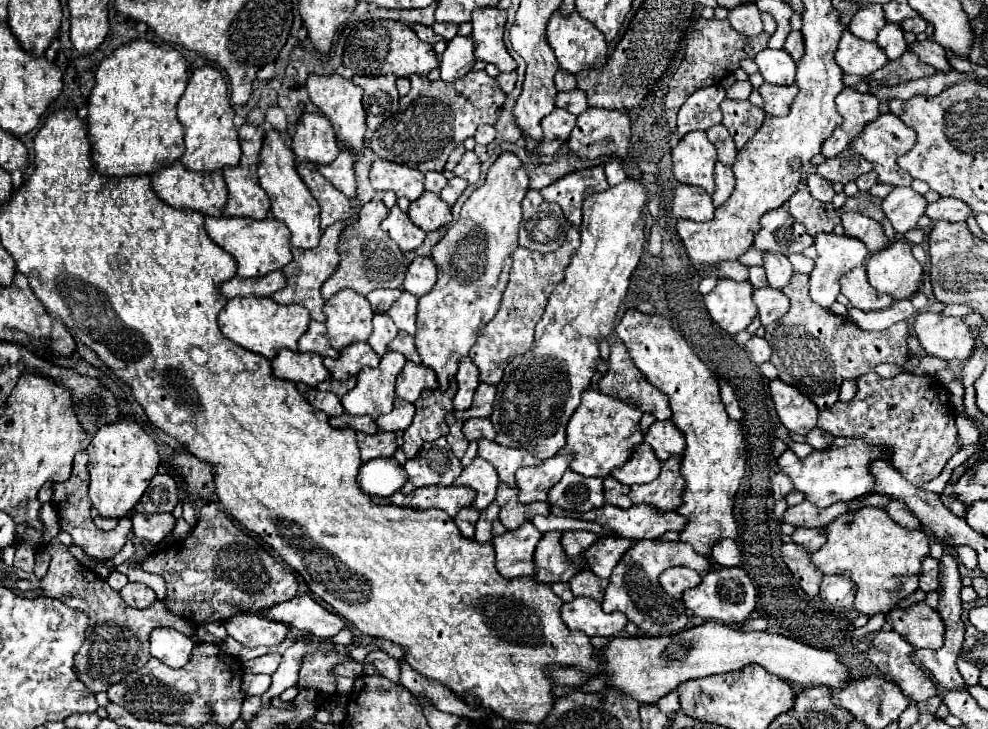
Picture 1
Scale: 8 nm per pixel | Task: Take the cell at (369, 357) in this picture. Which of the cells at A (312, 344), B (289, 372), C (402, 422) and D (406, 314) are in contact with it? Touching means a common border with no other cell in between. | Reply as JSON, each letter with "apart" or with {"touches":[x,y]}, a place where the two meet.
{"A":{"touches":[332,357]},"B":{"touches":[326,368]},"C":"apart","D":"apart"}

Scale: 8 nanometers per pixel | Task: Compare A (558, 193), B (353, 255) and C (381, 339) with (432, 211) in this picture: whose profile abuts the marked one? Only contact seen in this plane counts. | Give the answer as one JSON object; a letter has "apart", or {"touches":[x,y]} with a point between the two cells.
{"A":"apart","B":"apart","C":"apart"}

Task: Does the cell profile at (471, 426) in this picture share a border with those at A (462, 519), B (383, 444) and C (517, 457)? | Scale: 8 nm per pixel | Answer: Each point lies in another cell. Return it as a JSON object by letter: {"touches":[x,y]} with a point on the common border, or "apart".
{"A":"apart","B":"apart","C":{"touches":[487,439]}}

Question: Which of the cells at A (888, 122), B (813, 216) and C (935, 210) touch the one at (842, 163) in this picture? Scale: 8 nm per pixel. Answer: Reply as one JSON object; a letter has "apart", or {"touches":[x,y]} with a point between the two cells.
{"A":{"touches":[862,156]},"B":"apart","C":"apart"}

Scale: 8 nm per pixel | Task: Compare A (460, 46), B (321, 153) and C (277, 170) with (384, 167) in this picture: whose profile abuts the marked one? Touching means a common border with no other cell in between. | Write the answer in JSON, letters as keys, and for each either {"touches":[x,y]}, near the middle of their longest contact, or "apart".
{"A":"apart","B":"apart","C":"apart"}

